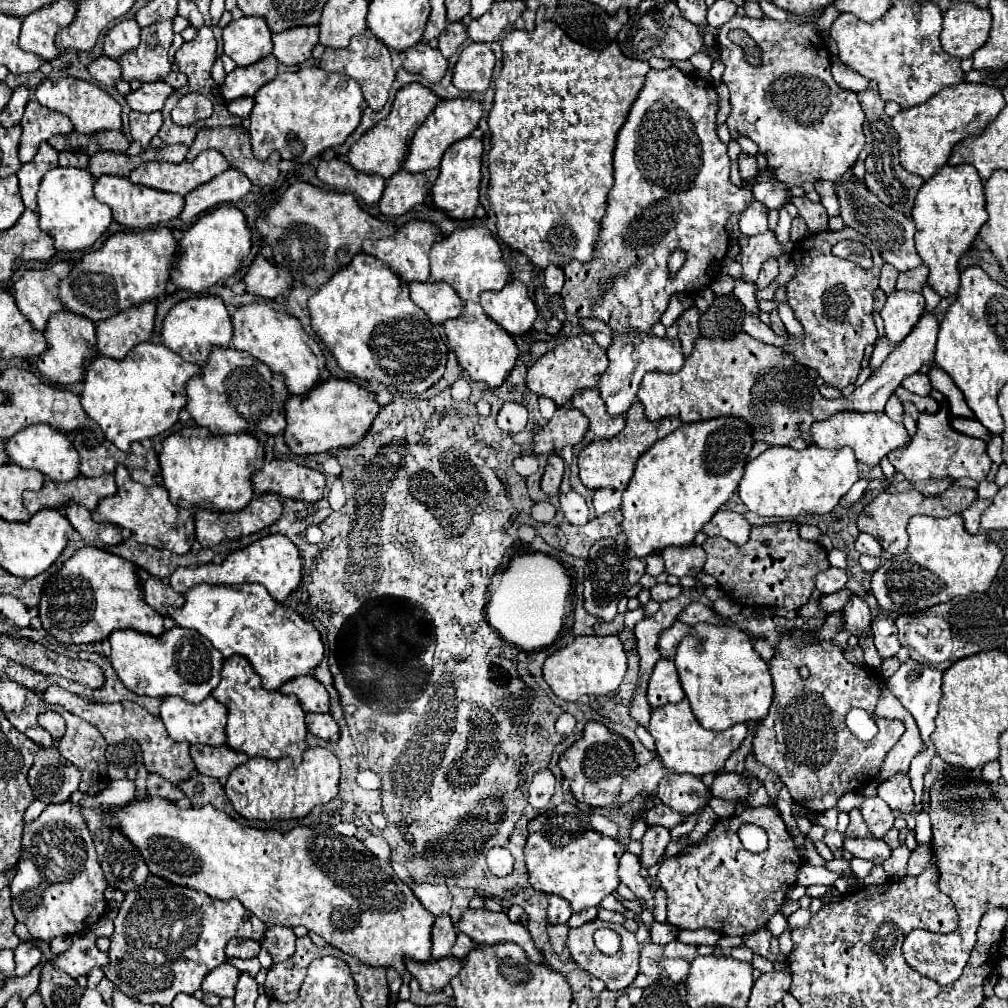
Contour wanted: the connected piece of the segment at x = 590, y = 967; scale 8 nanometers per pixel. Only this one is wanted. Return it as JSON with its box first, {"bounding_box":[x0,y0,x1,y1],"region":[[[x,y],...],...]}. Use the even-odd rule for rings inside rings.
{"bounding_box":[567,918,641,990],"region":[[[599,918],[591,920],[591,922],[585,922],[585,924],[579,926],[579,928],[571,928],[569,938],[567,938],[567,948],[569,948],[571,956],[573,956],[573,960],[575,960],[583,970],[587,970],[591,976],[601,978],[601,980],[605,982],[607,990],[623,990],[623,988],[627,988],[627,986],[635,980],[635,976],[637,976],[637,970],[639,970],[639,950],[641,950],[641,946],[639,946],[635,934],[629,932],[623,924],[603,922],[603,920],[599,920]],[[601,926],[607,926],[607,928],[615,930],[615,932],[621,936],[621,950],[619,950],[615,956],[607,956],[607,954],[599,952],[599,950],[595,948],[595,944],[593,944],[593,932],[595,932],[597,928],[601,928]]]}

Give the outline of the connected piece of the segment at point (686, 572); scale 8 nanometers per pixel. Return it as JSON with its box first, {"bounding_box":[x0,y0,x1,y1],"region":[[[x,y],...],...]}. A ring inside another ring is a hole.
{"bounding_box":[661,546,705,576],"region":[[[701,546],[667,548],[661,552],[665,558],[665,570],[675,576],[695,576],[705,564],[705,552]]]}

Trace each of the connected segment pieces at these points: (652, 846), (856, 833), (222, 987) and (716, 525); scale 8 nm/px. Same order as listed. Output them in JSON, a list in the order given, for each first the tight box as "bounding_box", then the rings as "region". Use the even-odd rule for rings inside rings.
[{"bounding_box":[641,824,669,868],"region":[[[653,824],[653,826],[647,826],[641,842],[643,842],[643,852],[641,852],[641,864],[643,868],[651,868],[659,862],[667,842],[669,842],[669,830],[665,826],[659,826],[659,824]]]},{"bounding_box":[845,810,871,838],"region":[[[851,810],[849,818],[851,818],[851,822],[849,822],[849,828],[847,828],[845,836],[851,836],[851,838],[871,836],[871,832],[869,832],[869,828],[867,828],[867,824],[865,824],[865,820],[863,820],[863,816],[861,816],[859,810]]]},{"bounding_box":[201,962,239,996],"region":[[[223,962],[219,968],[215,968],[213,972],[209,972],[201,984],[203,992],[213,992],[217,996],[233,996],[235,992],[235,984],[239,978],[239,970],[235,966],[231,966],[229,962]]]},{"bounding_box":[703,510,751,546],"region":[[[717,510],[713,518],[703,526],[703,532],[707,536],[723,536],[739,546],[749,538],[751,524],[747,522],[745,516],[731,512],[731,510]]]}]

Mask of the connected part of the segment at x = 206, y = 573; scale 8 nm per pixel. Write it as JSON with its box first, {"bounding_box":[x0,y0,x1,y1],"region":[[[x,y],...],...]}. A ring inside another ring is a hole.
{"bounding_box":[169,534,301,602],"region":[[[269,534],[237,552],[231,552],[219,566],[217,564],[199,564],[195,568],[183,568],[179,566],[171,576],[169,584],[175,592],[183,594],[195,584],[241,584],[241,582],[259,582],[267,588],[273,600],[283,602],[301,582],[301,560],[297,546],[287,538],[279,534]]]}

